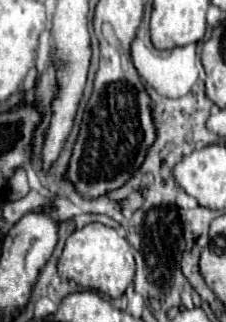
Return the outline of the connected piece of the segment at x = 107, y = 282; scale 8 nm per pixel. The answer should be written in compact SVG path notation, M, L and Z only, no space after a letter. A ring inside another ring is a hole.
M89 223L69 235L65 249L59 257L59 275L75 281L77 285L93 291L101 291L107 297L121 297L135 277L133 249L115 229L101 223Z

